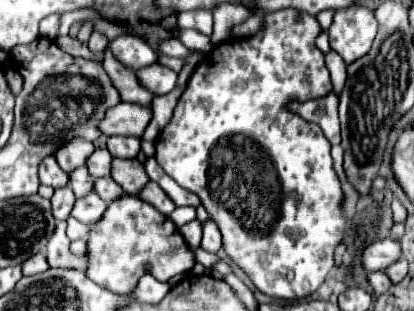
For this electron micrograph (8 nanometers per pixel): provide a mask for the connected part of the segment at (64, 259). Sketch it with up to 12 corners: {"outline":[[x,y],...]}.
{"outline":[[65,221],[47,243],[49,267],[87,271],[87,255],[71,253]]}

